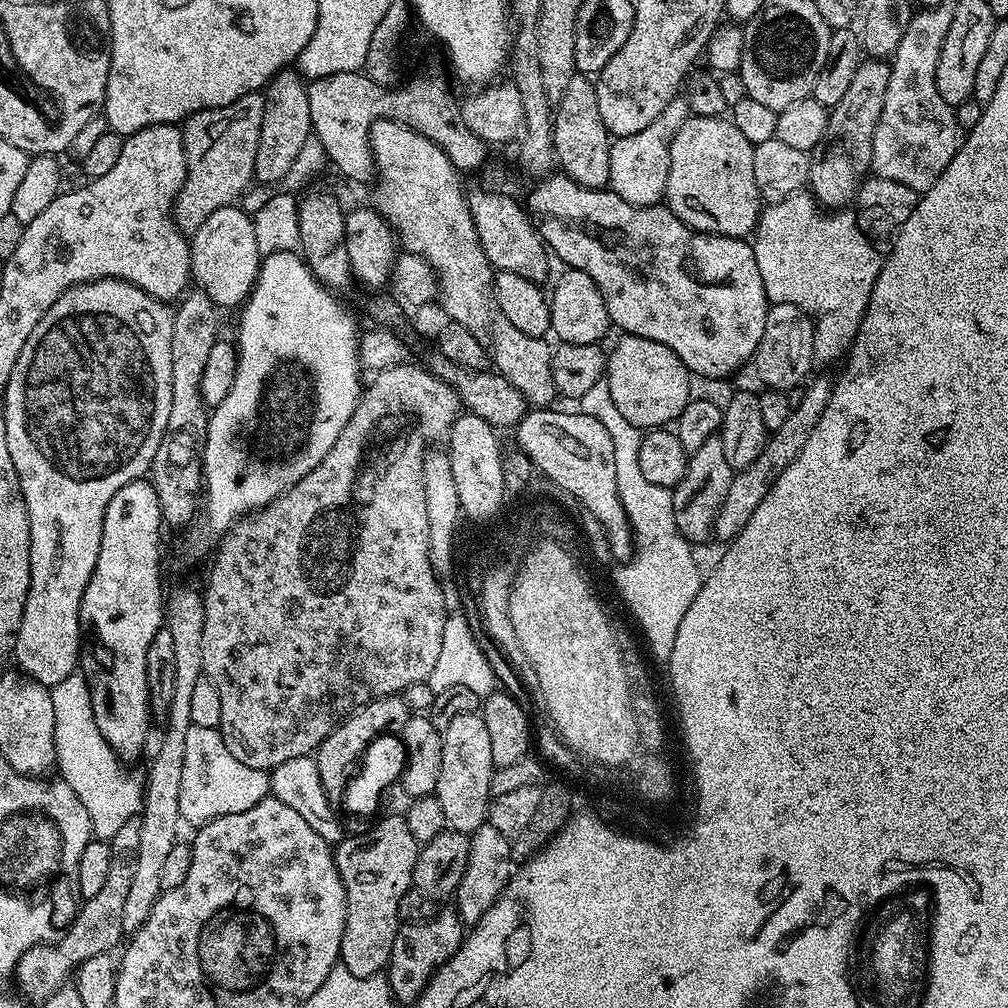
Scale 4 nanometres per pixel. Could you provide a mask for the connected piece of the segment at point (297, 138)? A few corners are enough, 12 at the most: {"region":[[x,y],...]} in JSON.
{"region":[[299,71],[263,89],[255,179],[276,186],[313,135]]}

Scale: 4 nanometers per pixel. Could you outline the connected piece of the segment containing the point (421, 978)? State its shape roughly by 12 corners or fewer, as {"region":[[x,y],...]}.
{"region":[[452,906],[401,923],[386,969],[395,1003],[412,1005],[460,949]]}

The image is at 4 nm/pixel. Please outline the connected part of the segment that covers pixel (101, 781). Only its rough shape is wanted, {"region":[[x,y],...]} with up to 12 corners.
{"region":[[88,683],[50,689],[59,779],[110,842],[144,780],[102,738]]}

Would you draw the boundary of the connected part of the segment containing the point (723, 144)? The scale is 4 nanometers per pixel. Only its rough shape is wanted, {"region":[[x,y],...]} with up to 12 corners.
{"region":[[724,116],[670,142],[667,207],[710,236],[751,237],[754,146]]}

